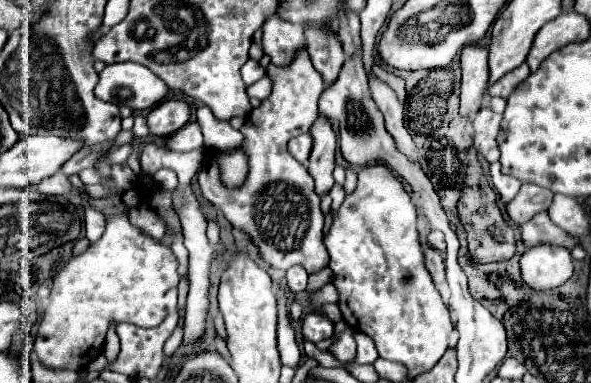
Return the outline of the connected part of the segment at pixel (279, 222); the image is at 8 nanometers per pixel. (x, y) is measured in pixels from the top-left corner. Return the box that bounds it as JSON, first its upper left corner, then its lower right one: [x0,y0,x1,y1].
[198,48,328,274]

